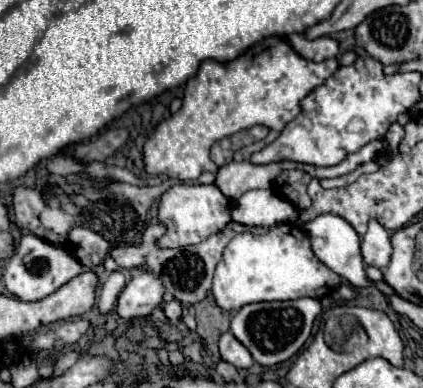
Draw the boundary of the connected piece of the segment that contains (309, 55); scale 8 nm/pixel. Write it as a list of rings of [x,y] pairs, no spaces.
[[[295,33],[295,35],[287,37],[287,41],[303,59],[309,59],[309,61],[315,61],[315,63],[331,59],[339,53],[339,45],[331,37],[319,37],[315,41],[307,41],[303,35]]]

